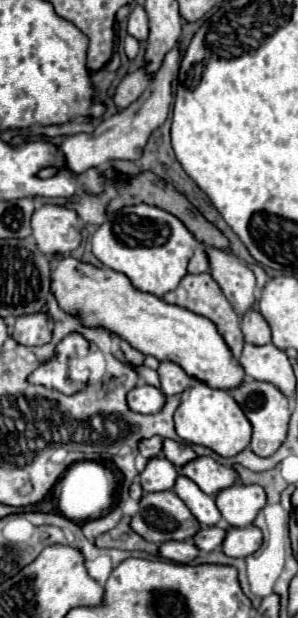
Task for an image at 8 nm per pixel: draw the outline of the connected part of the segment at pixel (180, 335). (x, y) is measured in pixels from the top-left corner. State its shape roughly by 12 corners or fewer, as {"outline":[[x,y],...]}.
{"outline":[[53,255],[51,291],[213,389],[243,381],[209,319],[127,275]]}

